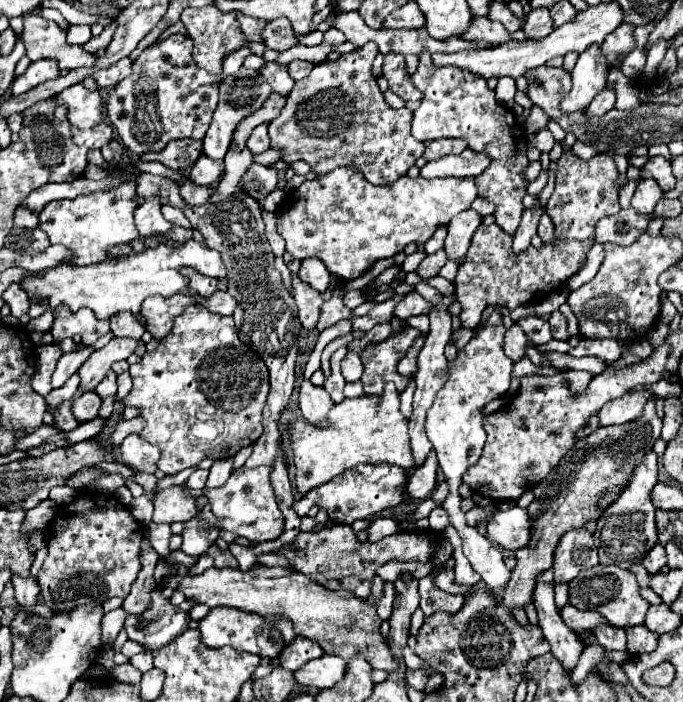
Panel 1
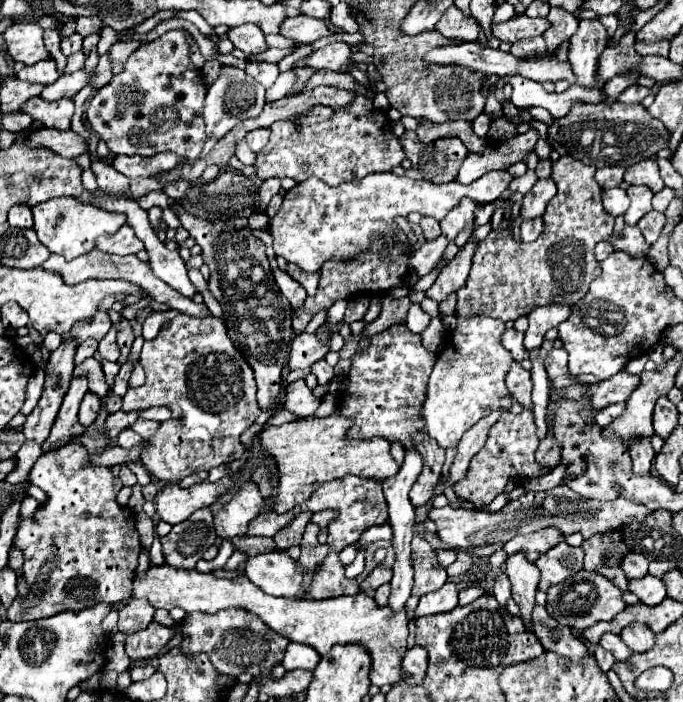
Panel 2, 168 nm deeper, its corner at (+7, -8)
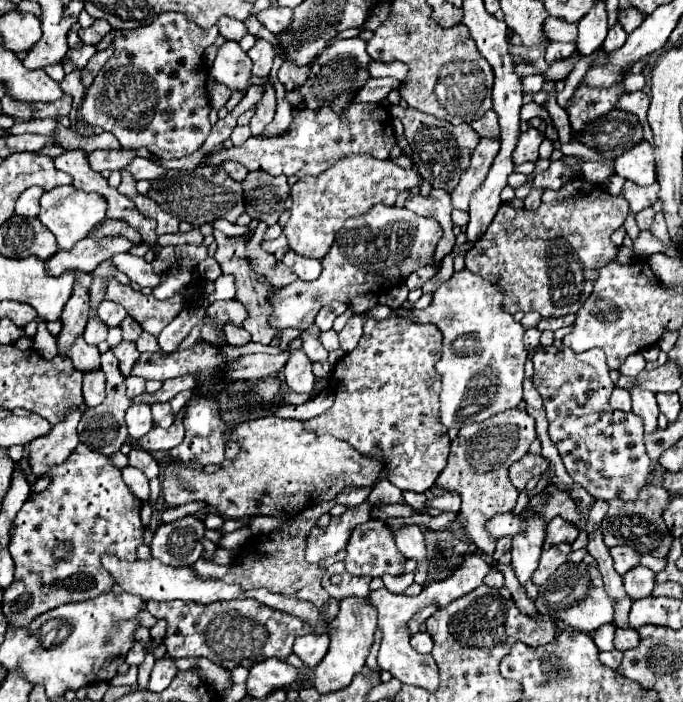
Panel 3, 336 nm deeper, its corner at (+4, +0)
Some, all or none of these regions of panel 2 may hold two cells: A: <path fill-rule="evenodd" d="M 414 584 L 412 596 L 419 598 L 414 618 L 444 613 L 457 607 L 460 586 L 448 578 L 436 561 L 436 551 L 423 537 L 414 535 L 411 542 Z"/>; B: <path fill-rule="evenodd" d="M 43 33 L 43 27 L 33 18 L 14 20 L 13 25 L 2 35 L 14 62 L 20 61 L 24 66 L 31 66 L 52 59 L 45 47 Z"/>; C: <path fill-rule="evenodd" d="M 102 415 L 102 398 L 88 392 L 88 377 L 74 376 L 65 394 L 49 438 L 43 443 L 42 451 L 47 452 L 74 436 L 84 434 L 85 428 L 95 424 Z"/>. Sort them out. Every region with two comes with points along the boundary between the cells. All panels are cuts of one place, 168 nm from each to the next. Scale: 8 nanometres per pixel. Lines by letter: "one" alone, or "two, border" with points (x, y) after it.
A: two, border (448, 578), (439, 588), (427, 592), (419, 598)
B: one
C: two, border (88, 392), (80, 401), (76, 414), (78, 422), (84, 428)

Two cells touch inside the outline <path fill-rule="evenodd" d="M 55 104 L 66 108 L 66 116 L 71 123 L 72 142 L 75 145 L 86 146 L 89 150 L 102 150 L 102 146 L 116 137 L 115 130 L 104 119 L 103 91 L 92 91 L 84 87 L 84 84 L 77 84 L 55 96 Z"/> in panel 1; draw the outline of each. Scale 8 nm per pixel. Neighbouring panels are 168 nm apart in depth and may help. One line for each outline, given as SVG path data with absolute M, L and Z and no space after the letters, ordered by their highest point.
M77 84L55 96L55 104L66 108L66 116L71 125L79 129L90 129L104 120L103 91L92 91Z
M105 119L90 129L79 129L71 125L71 134L75 145L86 146L89 150L102 150L102 146L116 137L115 130Z

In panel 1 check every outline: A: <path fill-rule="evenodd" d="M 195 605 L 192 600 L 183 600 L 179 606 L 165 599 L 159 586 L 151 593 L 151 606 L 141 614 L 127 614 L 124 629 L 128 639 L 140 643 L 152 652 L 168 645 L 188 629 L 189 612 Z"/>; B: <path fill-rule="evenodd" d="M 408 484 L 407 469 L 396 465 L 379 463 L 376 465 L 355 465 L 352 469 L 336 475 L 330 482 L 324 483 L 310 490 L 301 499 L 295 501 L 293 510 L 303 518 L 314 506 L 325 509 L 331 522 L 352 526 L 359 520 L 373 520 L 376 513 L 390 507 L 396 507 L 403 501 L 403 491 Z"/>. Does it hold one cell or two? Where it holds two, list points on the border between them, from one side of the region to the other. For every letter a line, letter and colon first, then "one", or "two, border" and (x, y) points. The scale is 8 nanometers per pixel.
A: one
B: one

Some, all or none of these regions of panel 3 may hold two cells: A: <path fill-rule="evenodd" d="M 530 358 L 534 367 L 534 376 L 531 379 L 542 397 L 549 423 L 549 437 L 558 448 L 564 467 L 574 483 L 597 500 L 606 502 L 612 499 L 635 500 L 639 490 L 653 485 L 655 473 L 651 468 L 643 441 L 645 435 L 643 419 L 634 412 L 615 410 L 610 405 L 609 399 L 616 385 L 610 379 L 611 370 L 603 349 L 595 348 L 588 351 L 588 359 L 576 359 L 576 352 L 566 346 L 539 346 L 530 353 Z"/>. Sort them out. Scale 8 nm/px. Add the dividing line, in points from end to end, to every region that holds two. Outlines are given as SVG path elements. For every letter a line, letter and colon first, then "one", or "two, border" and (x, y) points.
A: one

